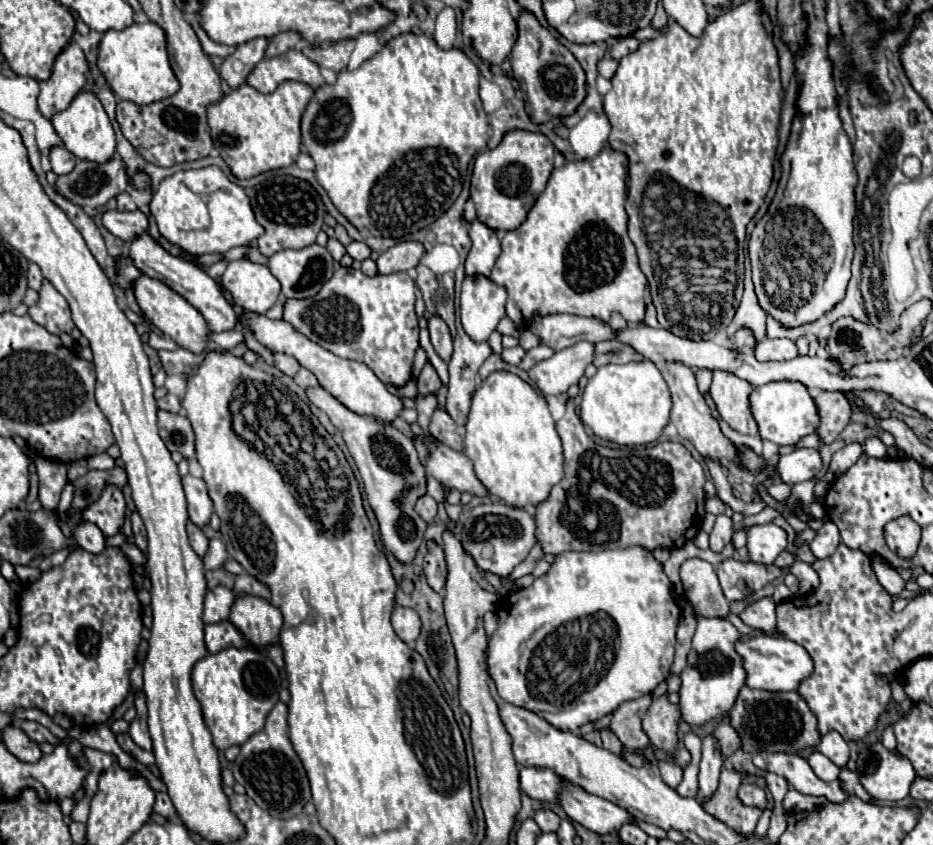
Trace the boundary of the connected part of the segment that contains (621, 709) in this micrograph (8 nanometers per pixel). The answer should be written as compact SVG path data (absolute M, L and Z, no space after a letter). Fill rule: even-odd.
M650 694L648 696L642 696L638 700L630 700L630 702L622 702L614 714L612 714L612 720L610 720L610 730L620 738L620 742L624 746L630 746L630 748L640 748L644 752L646 758L652 758L652 752L650 752L650 740L646 738L646 734L642 732L642 716L644 712L648 710L648 706L652 704L652 698Z

